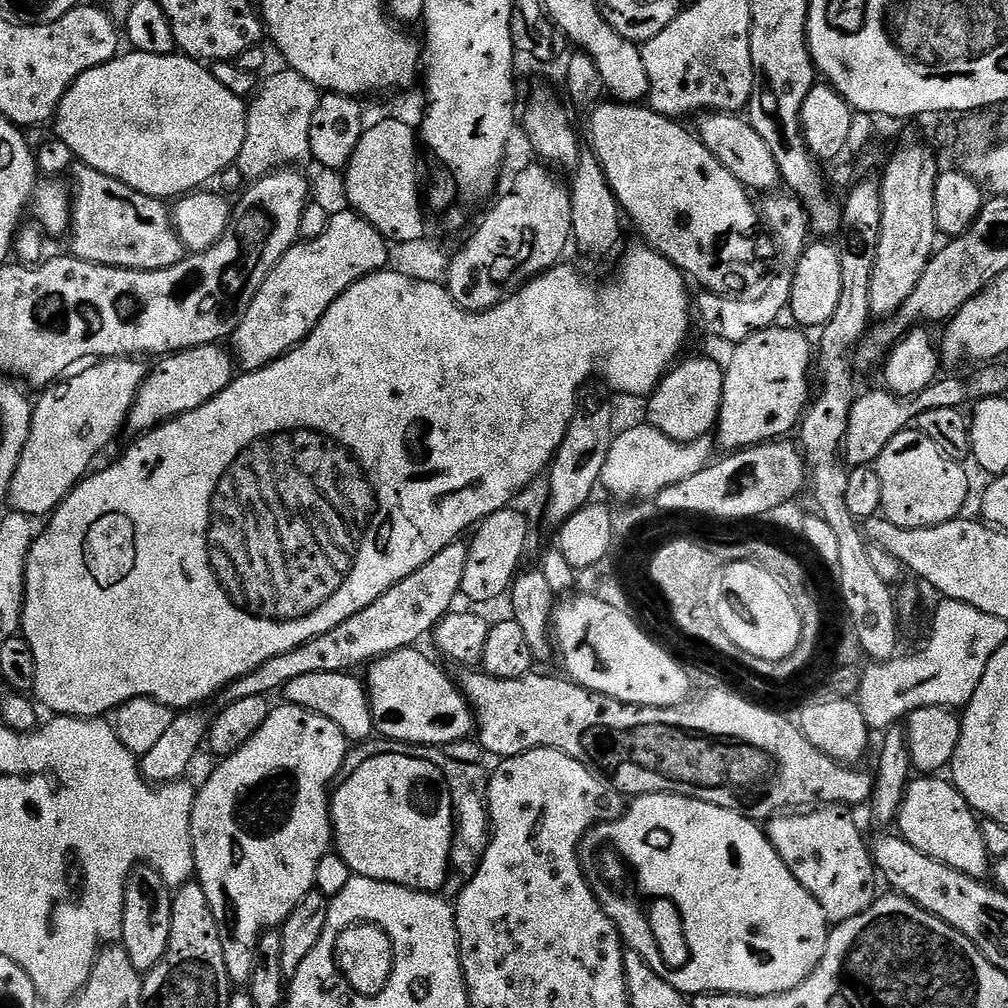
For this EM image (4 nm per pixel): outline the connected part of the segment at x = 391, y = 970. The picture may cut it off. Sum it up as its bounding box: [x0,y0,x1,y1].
[331,917,397,998]

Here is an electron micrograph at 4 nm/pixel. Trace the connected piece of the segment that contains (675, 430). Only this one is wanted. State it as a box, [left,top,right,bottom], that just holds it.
[646,356,724,444]

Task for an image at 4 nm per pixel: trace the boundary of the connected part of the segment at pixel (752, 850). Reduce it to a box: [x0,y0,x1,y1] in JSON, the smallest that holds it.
[611,792,830,998]

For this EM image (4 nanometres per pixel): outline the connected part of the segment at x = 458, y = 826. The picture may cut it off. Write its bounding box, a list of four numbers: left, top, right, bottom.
[340,738,490,898]

